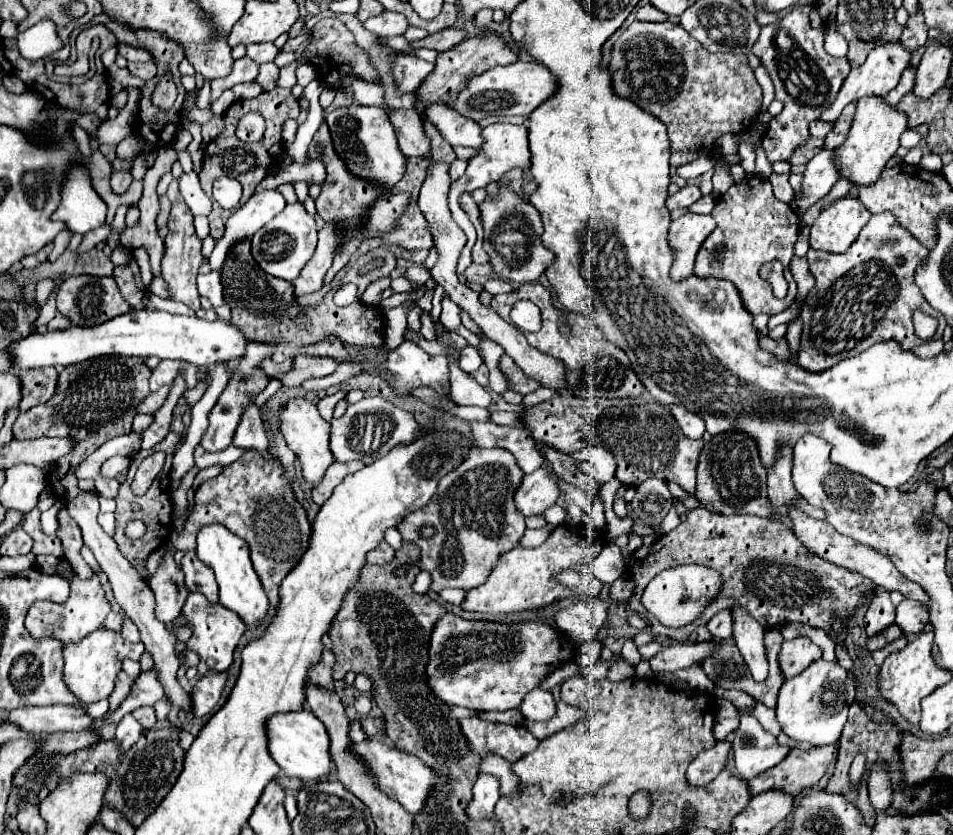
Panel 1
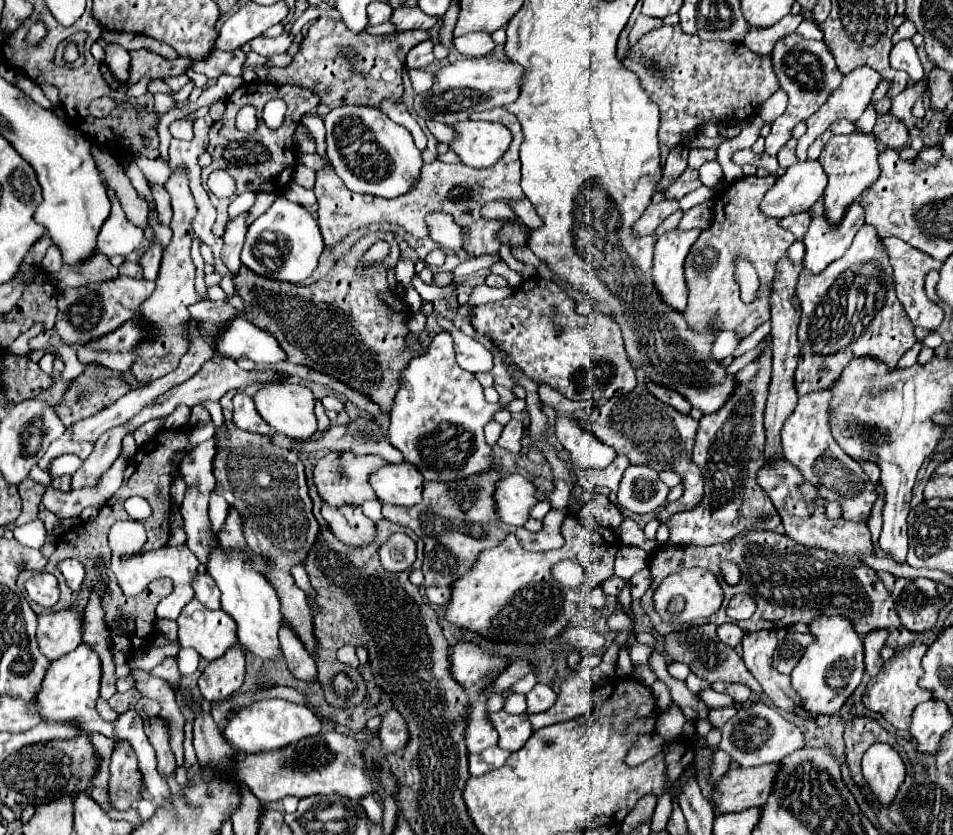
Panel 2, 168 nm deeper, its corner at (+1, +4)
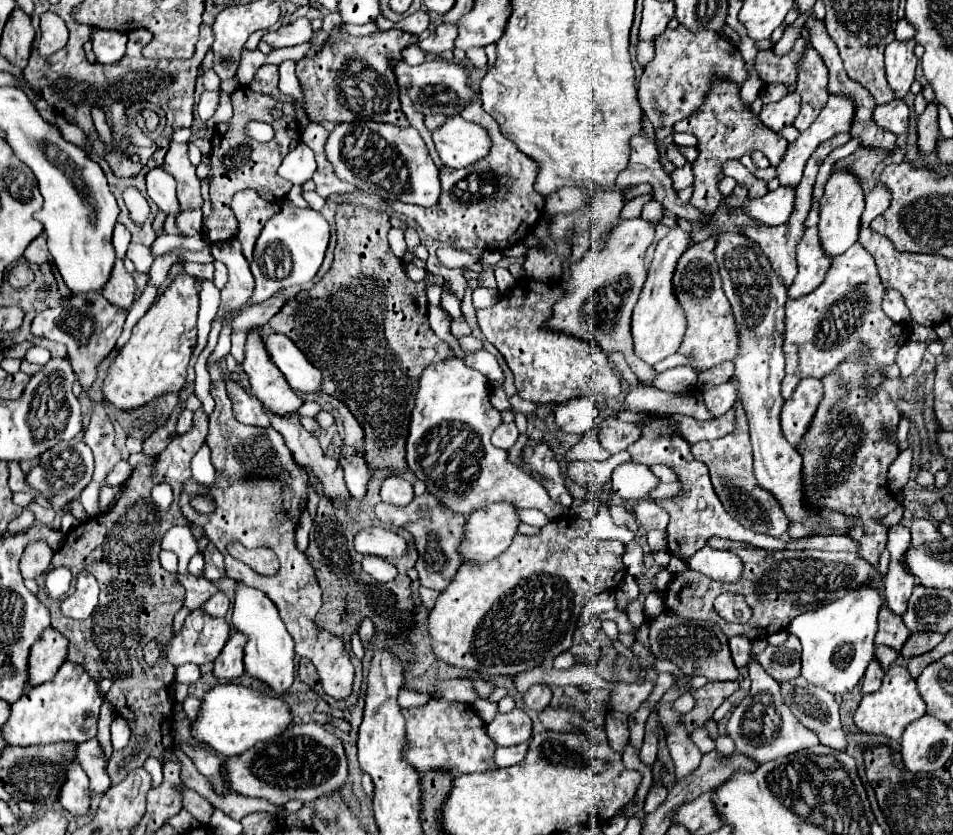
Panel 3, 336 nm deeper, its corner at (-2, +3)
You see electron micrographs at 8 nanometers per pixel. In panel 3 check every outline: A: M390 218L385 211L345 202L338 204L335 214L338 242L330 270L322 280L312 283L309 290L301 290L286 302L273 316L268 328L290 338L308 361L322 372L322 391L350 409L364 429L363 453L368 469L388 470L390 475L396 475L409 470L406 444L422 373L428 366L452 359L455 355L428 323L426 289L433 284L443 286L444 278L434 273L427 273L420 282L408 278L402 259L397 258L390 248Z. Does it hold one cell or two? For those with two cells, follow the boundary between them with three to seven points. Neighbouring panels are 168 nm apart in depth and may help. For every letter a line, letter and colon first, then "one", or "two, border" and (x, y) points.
A: one

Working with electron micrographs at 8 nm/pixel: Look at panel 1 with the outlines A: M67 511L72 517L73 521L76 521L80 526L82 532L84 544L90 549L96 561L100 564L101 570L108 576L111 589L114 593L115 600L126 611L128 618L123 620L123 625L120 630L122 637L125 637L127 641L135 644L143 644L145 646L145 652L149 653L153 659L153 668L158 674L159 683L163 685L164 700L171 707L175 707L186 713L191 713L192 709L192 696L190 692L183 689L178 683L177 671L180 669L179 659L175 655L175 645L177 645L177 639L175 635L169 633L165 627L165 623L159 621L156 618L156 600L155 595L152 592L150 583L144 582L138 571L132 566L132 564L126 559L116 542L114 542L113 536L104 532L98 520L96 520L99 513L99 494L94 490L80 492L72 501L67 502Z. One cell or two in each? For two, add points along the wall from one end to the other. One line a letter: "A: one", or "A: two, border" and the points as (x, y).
A: two, border (128, 618), (139, 632), (140, 642)

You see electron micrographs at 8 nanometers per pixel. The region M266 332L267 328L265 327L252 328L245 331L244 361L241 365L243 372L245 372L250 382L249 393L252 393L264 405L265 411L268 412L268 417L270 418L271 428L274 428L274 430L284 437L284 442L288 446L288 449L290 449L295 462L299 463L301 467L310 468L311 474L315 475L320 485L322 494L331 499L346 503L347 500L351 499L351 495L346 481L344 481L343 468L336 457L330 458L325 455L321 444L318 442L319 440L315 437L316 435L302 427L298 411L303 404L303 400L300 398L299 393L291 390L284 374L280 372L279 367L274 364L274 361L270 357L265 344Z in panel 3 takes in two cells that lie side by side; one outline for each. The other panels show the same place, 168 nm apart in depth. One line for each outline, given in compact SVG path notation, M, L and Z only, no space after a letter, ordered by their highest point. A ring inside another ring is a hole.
M265 327L252 328L245 331L244 361L241 365L243 372L245 372L250 382L249 393L252 393L255 398L258 398L261 404L264 405L265 411L269 413L278 415L298 413L303 400L300 398L299 393L291 390L284 374L280 372L279 367L274 364L274 361L270 357L265 344L266 332L267 328Z
M268 412L268 417L270 418L271 428L274 428L274 430L284 437L284 442L288 446L288 449L290 449L295 462L299 463L301 467L309 467L311 474L315 475L323 495L345 503L351 499L350 491L348 490L346 481L344 481L342 466L340 466L336 457L330 458L325 455L321 444L318 442L319 440L315 437L316 435L302 427L298 413L278 415Z

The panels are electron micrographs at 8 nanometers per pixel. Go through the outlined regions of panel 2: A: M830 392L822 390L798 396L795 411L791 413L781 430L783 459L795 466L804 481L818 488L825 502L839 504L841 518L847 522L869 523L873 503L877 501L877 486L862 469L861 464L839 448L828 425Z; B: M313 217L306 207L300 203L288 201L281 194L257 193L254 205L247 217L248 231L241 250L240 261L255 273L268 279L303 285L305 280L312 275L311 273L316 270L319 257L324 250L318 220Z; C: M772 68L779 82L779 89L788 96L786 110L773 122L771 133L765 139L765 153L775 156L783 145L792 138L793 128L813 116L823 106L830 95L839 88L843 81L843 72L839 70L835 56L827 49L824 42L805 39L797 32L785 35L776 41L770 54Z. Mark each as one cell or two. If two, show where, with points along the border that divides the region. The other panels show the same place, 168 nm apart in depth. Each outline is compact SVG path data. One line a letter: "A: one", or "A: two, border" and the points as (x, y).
A: one
B: two, border (279, 194), (264, 212), (248, 224)
C: one

